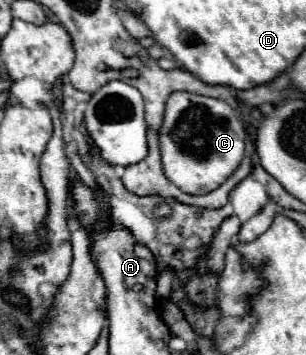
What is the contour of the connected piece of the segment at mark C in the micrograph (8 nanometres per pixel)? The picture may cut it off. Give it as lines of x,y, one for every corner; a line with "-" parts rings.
177,91
165,103
159,149
165,177
183,193
205,195
239,167
245,155
245,125
239,113
221,99

